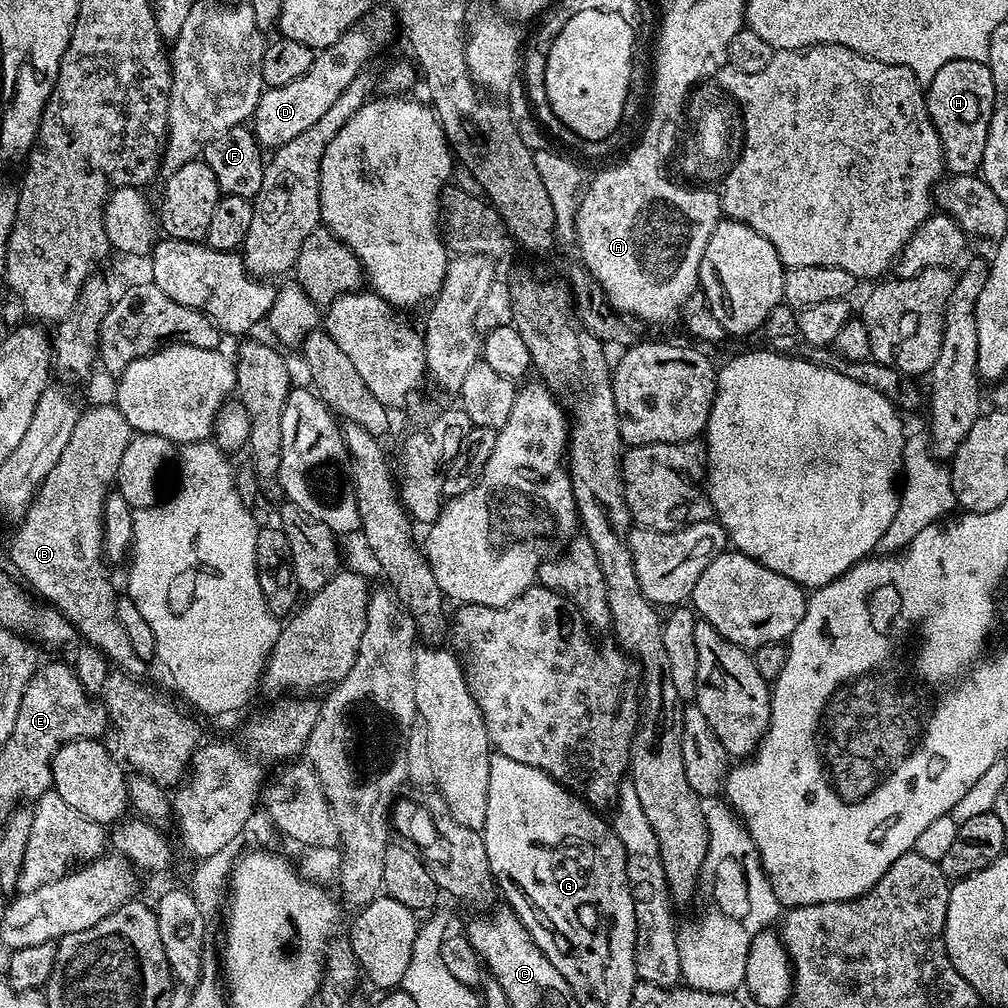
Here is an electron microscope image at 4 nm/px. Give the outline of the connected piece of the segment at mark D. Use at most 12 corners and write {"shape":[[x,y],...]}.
{"shape":[[373,7],[316,52],[298,82],[265,88],[250,127],[261,149],[314,126],[398,32]]}

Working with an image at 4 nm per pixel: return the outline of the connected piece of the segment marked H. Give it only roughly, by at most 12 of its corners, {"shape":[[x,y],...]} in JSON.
{"shape":[[983,60],[946,62],[928,113],[951,175],[979,169],[995,97]]}

